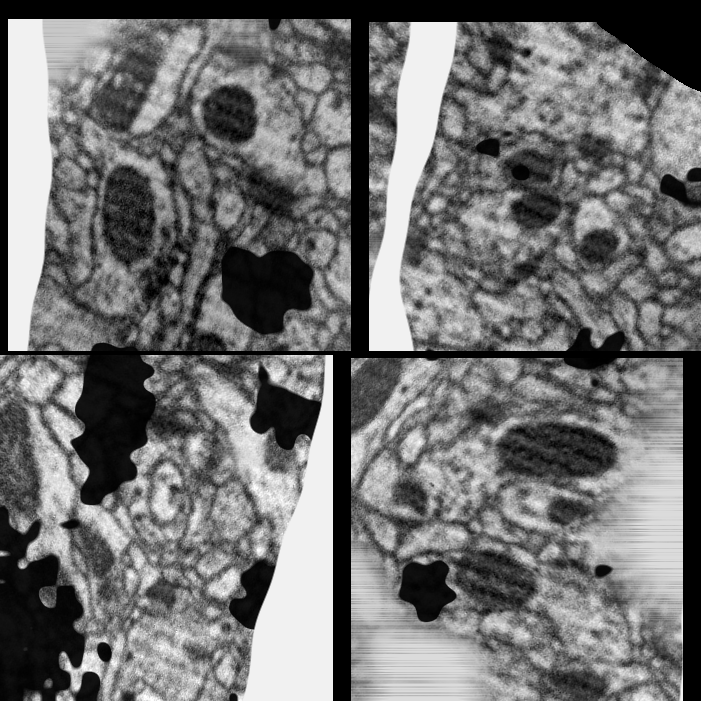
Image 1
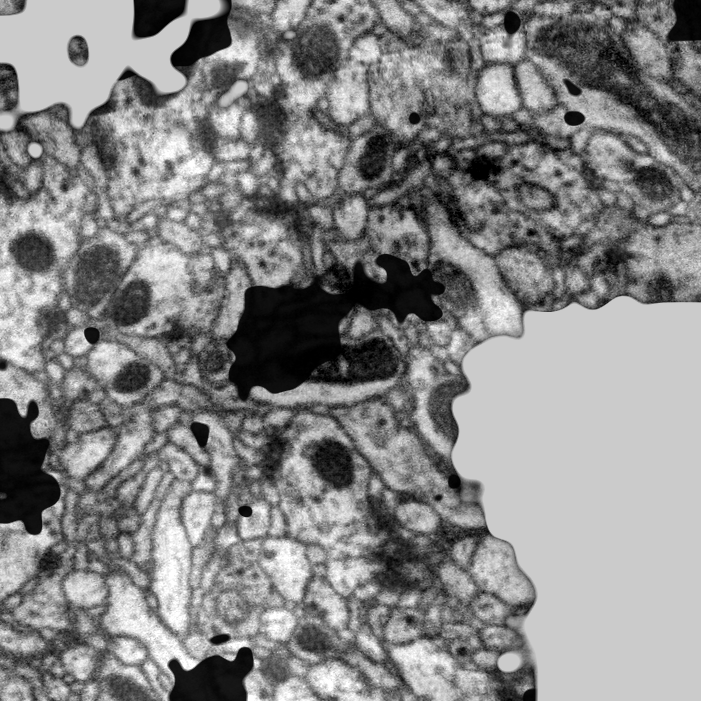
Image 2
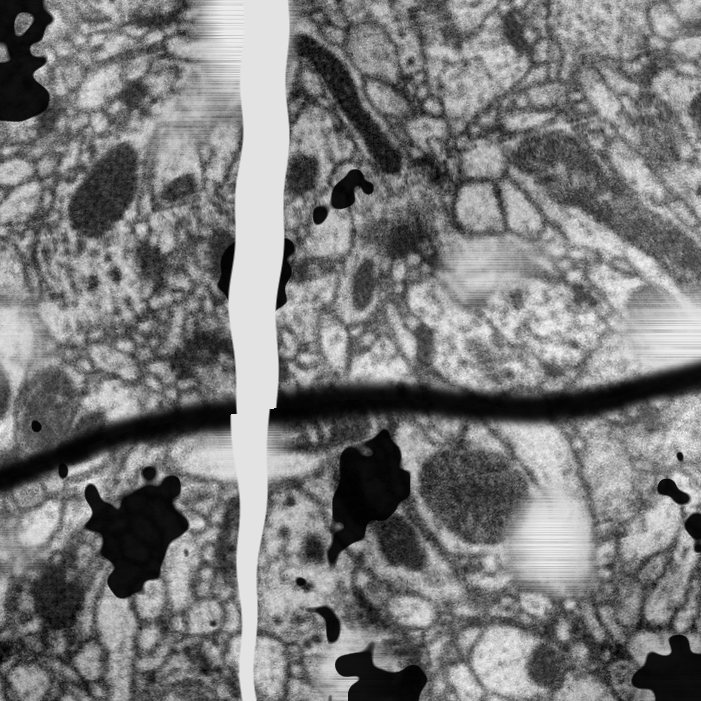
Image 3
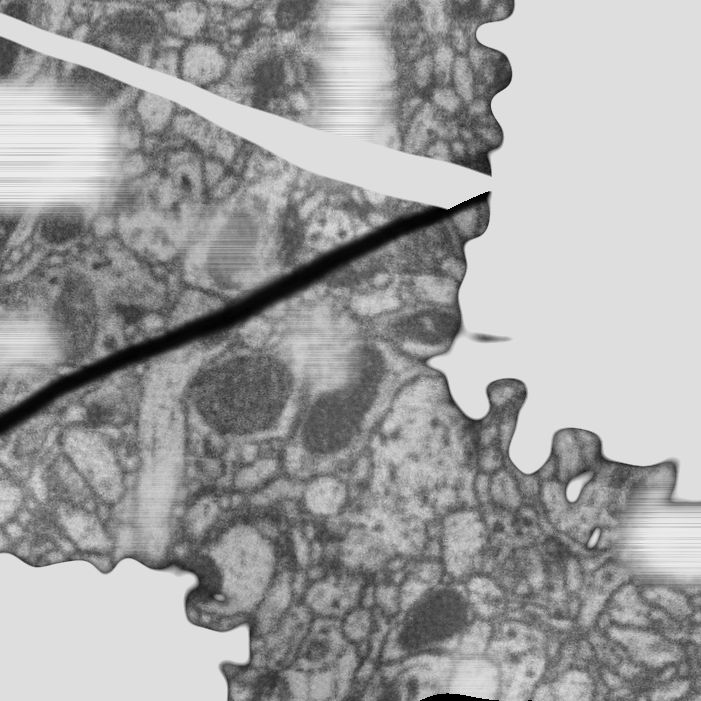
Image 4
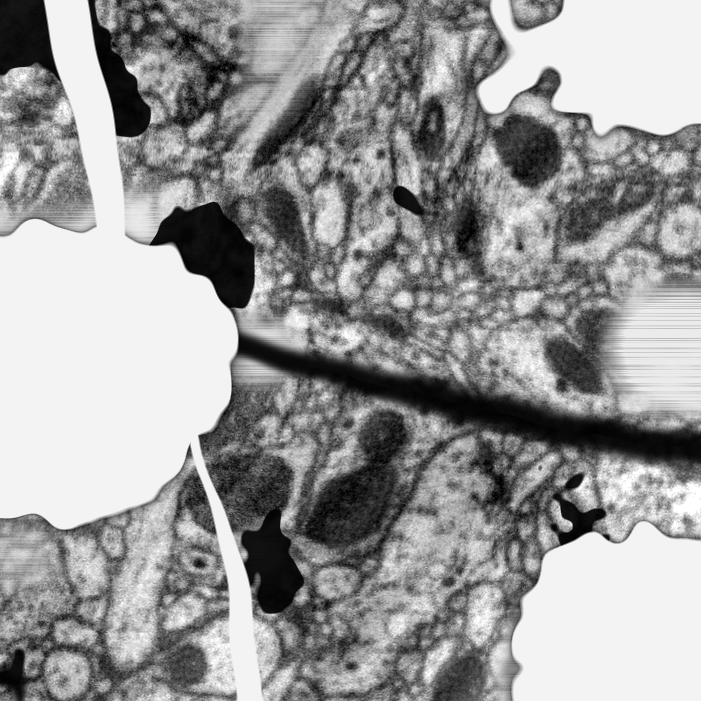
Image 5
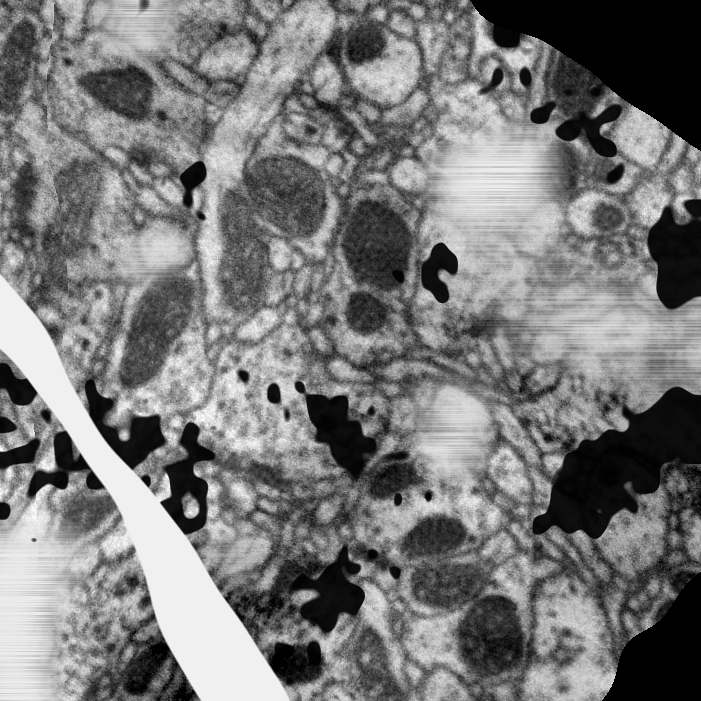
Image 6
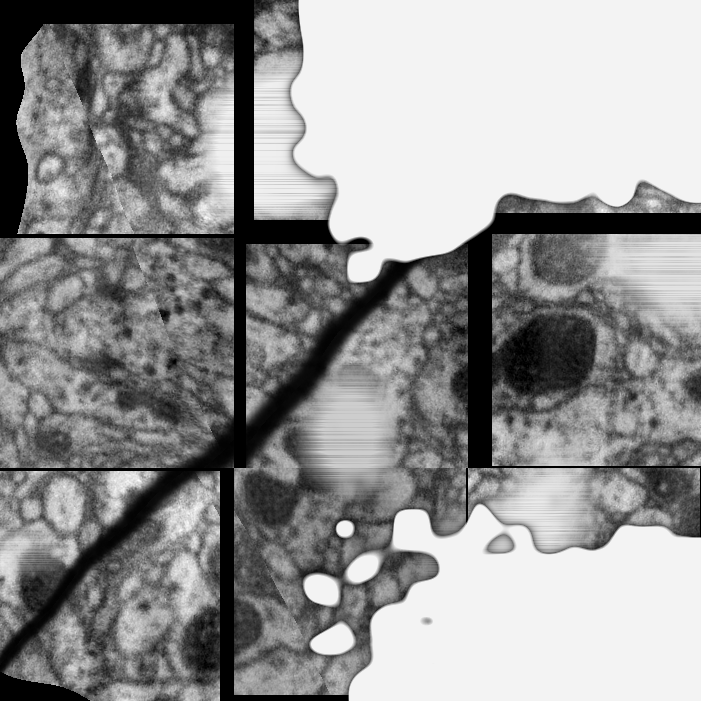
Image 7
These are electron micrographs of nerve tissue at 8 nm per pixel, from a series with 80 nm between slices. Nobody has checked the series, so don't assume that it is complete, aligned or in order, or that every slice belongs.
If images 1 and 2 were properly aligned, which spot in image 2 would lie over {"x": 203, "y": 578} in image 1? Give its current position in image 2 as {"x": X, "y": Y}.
{"x": 592, "y": 281}

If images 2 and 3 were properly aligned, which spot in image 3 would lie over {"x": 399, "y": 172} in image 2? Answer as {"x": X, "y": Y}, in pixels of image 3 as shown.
{"x": 383, "y": 313}

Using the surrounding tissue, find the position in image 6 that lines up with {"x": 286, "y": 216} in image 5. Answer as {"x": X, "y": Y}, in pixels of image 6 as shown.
{"x": 99, "y": 510}

